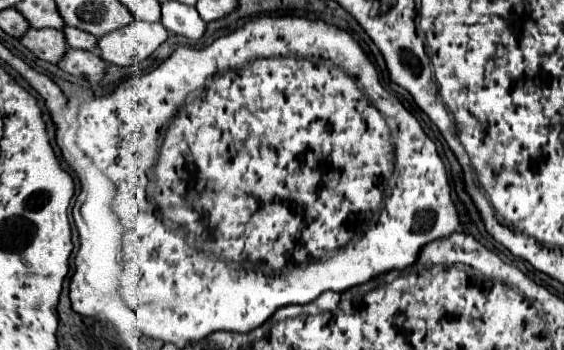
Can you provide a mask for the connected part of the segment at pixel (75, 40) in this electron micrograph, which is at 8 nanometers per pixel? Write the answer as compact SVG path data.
M63 27L63 33L65 33L65 39L67 39L67 45L71 49L95 49L97 47L97 37L95 35L89 35L87 31L81 31L77 27Z

